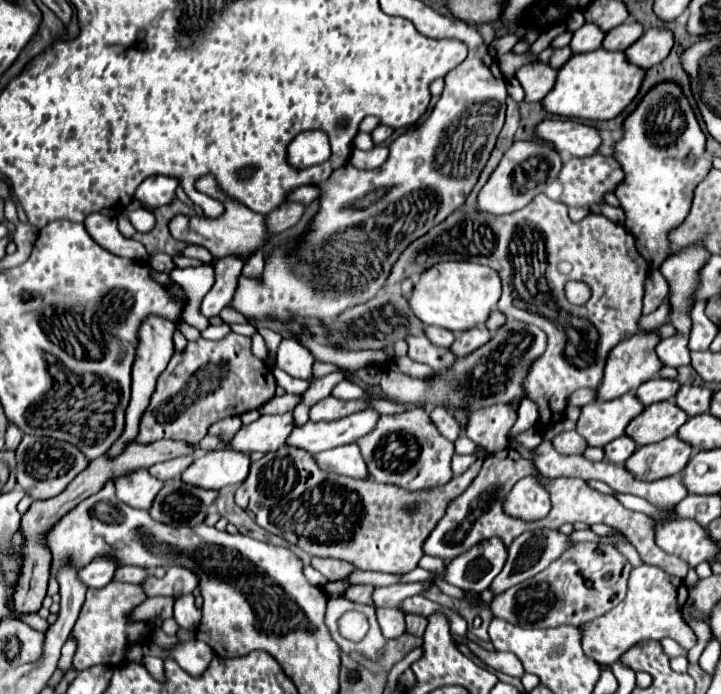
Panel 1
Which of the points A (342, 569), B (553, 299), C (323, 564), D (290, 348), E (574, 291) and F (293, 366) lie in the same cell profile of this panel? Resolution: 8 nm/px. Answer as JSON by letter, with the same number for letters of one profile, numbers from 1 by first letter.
{"A":1,"B":2,"C":1,"D":3,"E":4,"F":3}

